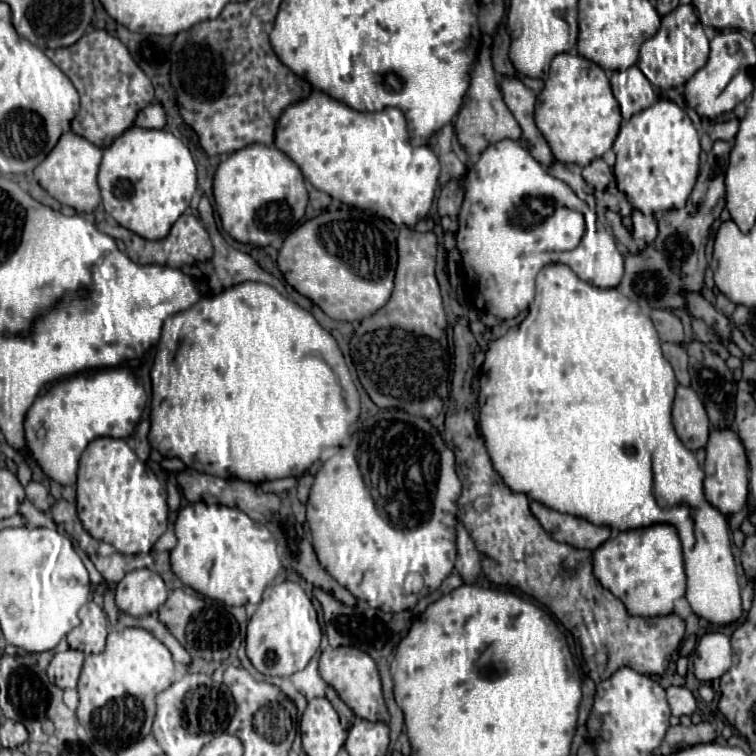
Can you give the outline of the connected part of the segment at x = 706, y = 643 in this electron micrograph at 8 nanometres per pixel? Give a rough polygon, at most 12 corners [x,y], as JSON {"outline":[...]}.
{"outline":[[705,633],[693,653],[693,673],[711,683],[731,667],[731,643]]}

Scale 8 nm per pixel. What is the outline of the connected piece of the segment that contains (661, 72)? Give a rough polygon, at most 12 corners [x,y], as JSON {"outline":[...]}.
{"outline":[[679,5],[643,42],[638,65],[675,89],[707,63],[695,7]]}

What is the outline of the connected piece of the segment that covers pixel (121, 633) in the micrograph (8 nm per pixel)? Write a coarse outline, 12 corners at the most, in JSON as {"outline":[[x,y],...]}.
{"outline":[[149,631],[109,633],[85,657],[79,723],[111,751],[151,731],[175,681]]}

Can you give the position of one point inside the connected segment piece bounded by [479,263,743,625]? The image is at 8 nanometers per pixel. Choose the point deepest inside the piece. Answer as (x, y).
(551, 389)

